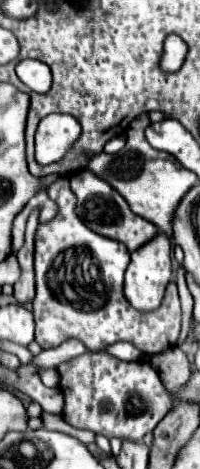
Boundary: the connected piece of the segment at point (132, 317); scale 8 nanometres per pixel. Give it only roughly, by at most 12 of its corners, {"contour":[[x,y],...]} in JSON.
{"contour":[[66,177],[36,231],[36,343],[144,355],[182,329],[176,283],[156,313],[122,293],[126,245],[78,219]]}

